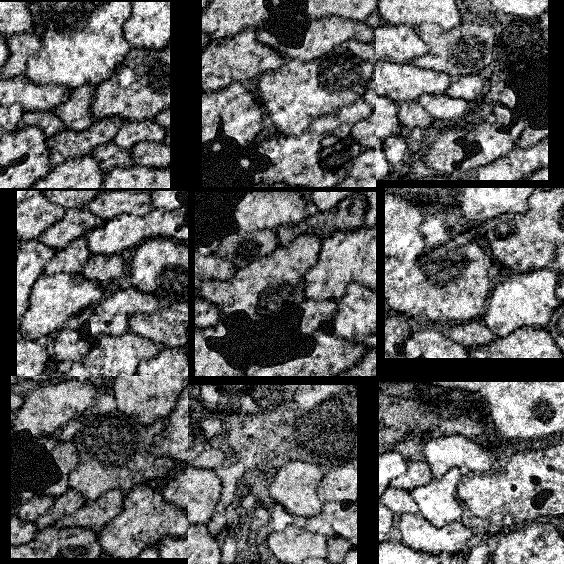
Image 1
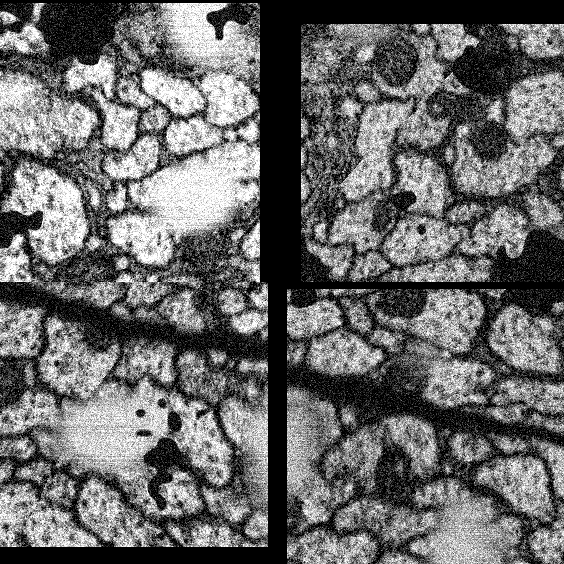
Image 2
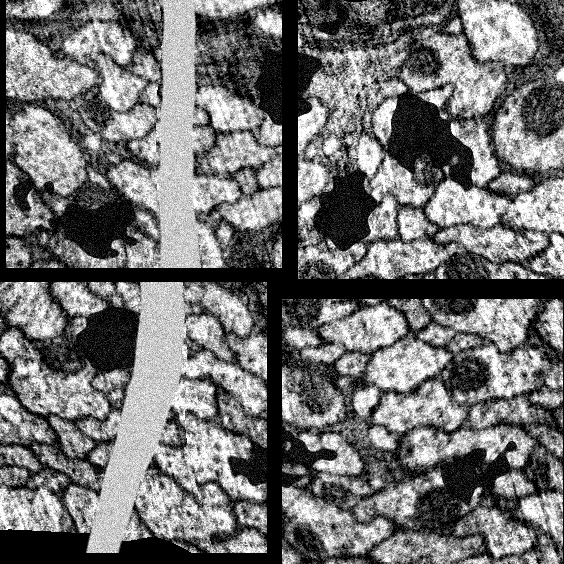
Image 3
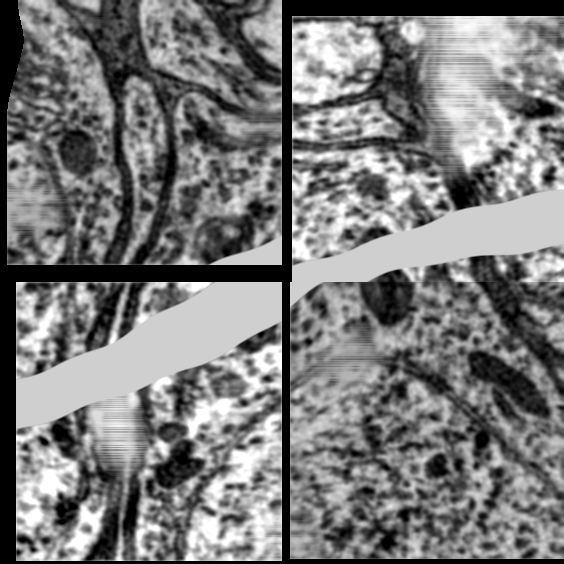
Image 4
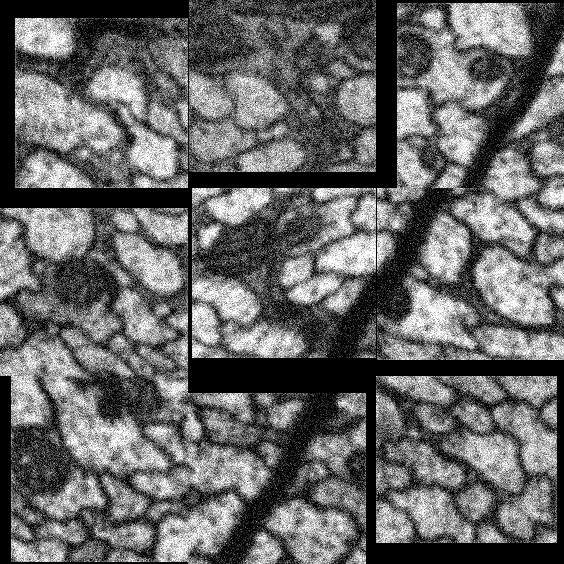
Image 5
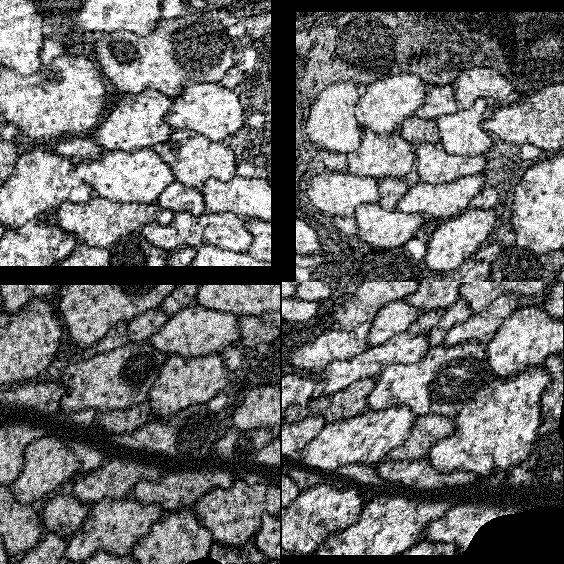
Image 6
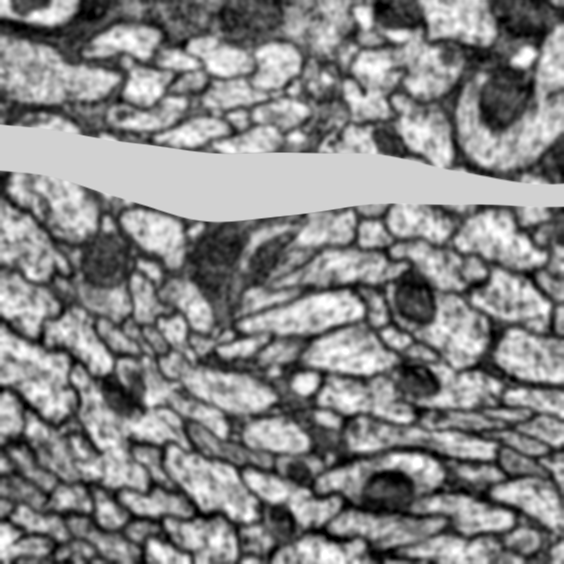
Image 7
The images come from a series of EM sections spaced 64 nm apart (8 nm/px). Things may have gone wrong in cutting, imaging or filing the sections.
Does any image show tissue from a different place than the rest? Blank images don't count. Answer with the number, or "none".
4

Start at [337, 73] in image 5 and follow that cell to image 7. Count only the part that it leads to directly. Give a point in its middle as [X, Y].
[370, 39]

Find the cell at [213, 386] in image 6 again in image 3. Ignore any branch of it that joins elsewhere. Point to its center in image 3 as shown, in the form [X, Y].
[426, 404]

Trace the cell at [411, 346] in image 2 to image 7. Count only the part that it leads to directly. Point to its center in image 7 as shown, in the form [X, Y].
[418, 351]

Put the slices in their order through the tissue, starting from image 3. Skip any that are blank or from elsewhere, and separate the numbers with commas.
3, 7, 1, 2, 5, 6

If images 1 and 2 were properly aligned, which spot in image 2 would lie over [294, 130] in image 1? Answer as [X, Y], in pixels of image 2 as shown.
[456, 352]

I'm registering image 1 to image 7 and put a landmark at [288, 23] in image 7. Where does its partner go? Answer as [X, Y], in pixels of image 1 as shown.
[283, 444]

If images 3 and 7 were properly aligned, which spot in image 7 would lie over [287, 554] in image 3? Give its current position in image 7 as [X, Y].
[271, 542]

